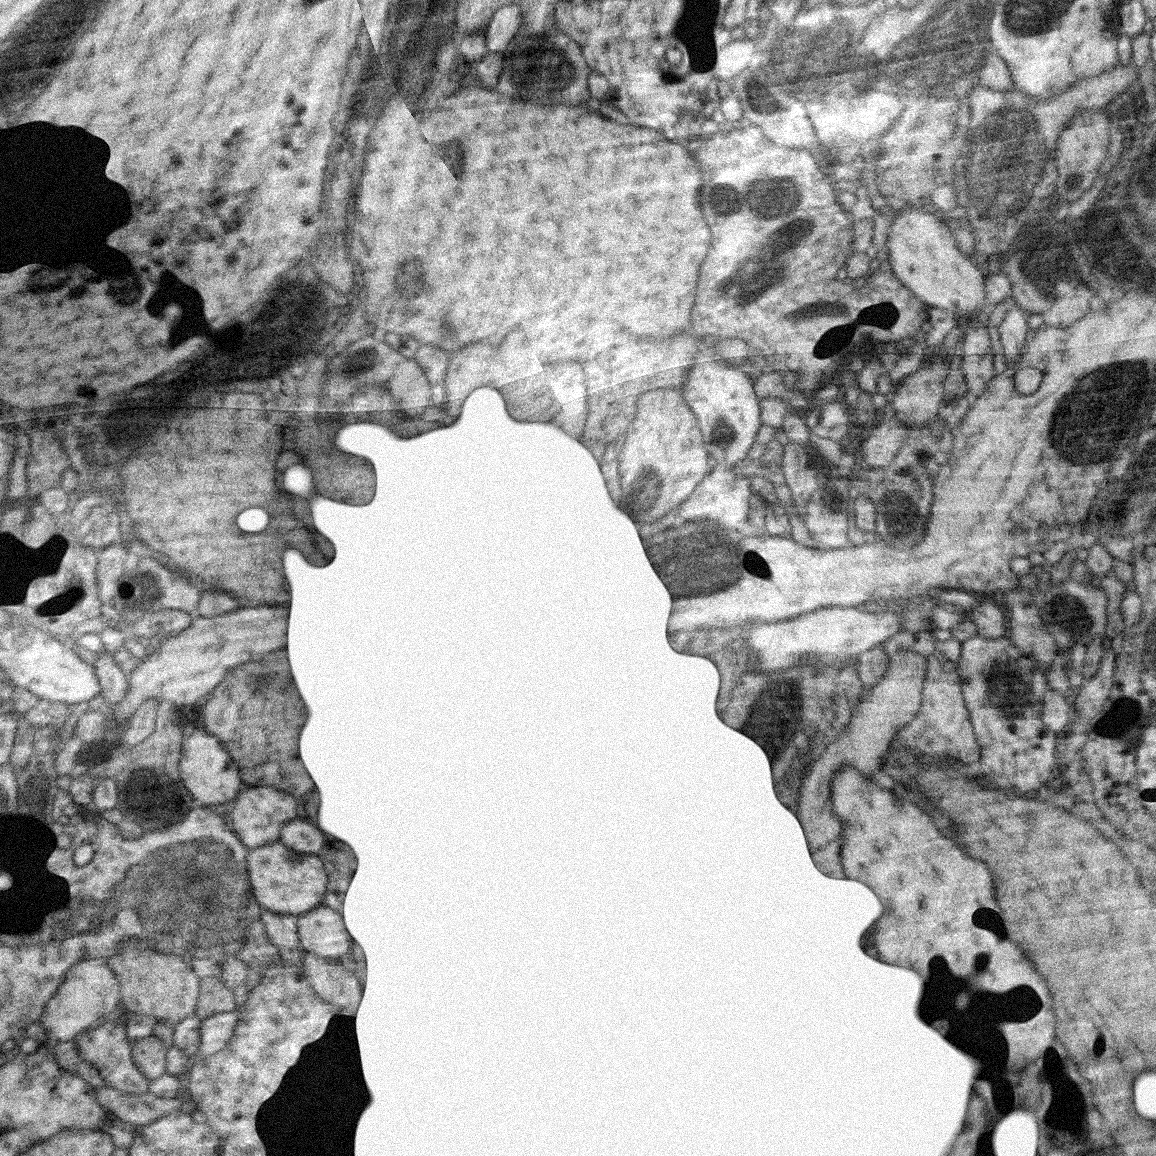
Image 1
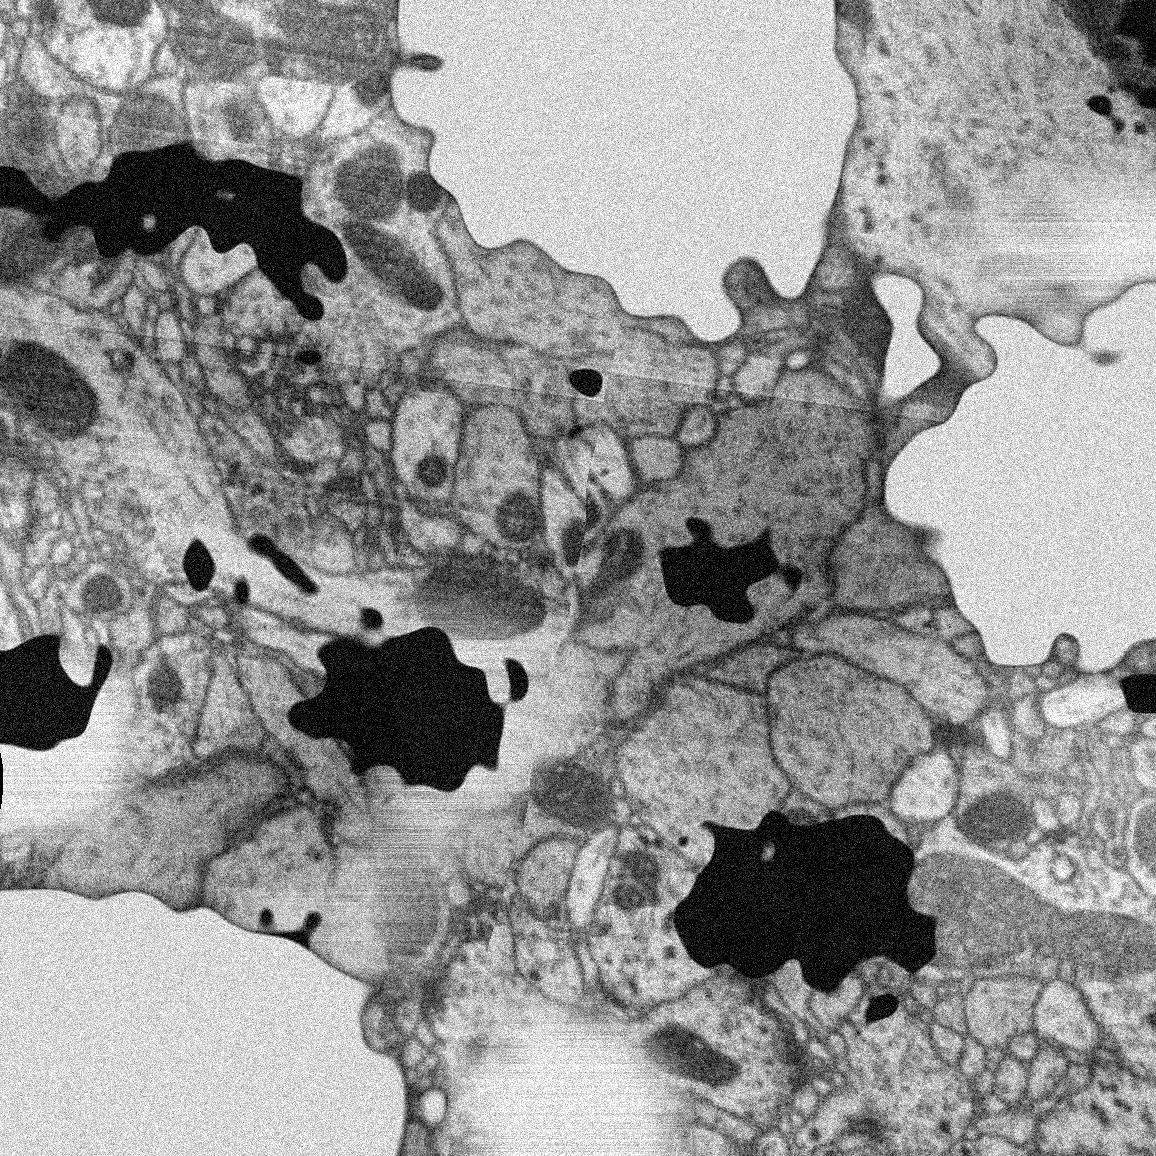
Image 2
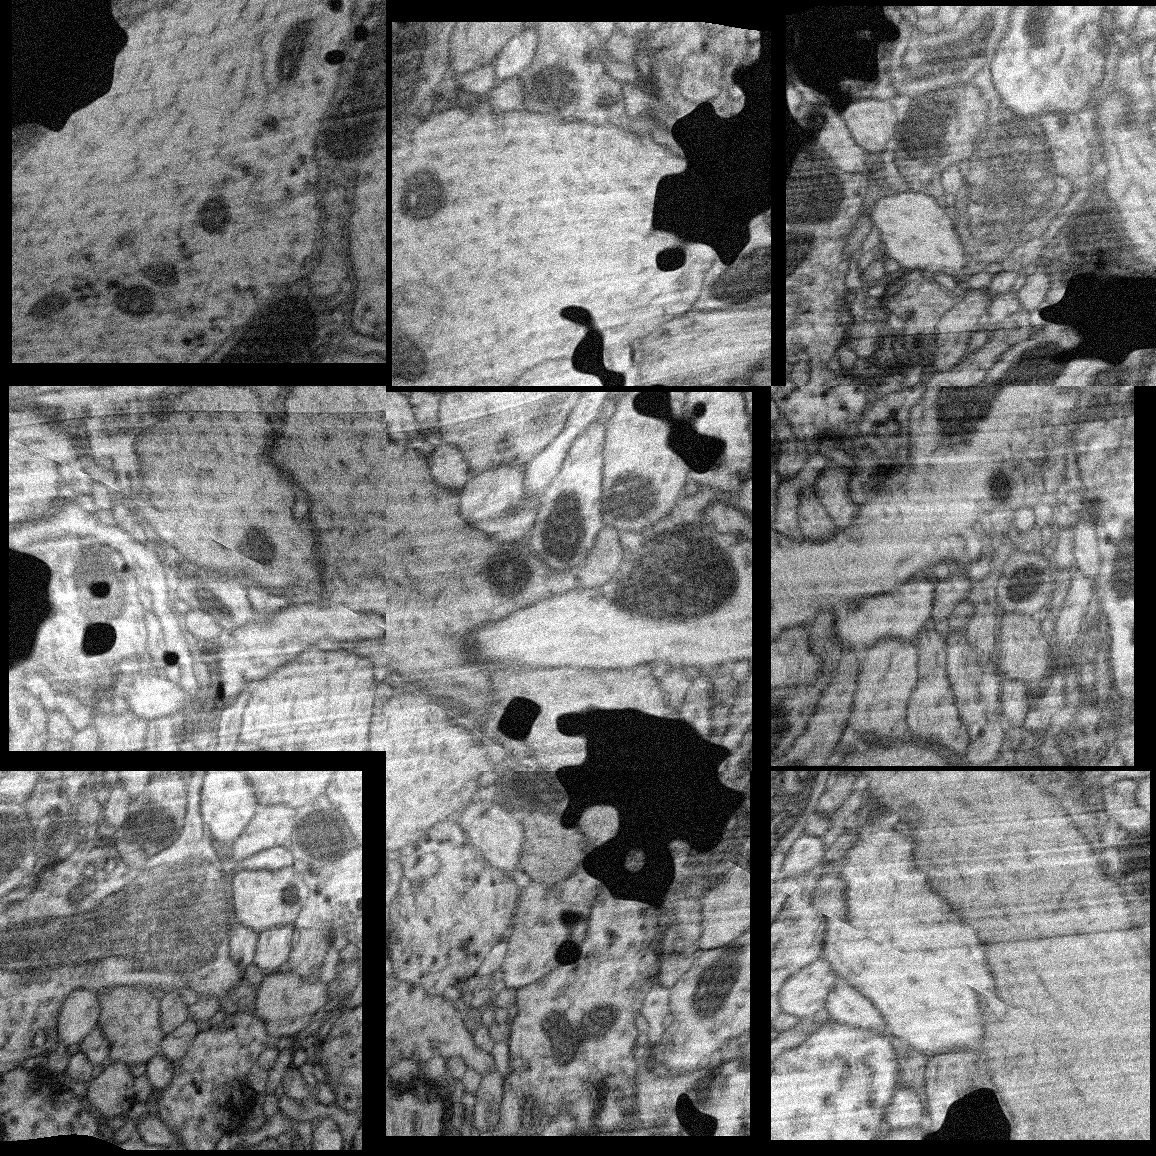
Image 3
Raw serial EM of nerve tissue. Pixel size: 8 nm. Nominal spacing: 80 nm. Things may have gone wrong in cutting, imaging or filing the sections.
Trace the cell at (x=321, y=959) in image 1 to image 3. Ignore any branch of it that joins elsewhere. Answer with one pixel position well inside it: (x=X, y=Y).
(x=287, y=1005)

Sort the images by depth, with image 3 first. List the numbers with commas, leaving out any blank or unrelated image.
3, 2, 1

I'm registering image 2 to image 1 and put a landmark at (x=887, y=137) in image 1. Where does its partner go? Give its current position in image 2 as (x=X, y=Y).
(x=260, y=122)

